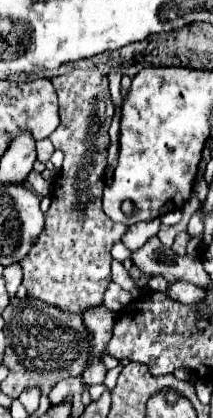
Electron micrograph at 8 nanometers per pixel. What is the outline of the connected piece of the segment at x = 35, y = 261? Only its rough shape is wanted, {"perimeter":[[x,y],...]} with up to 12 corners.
{"perimeter":[[51,78],[65,152],[45,230],[19,266],[31,298],[103,304],[127,232],[101,208],[109,80]]}

